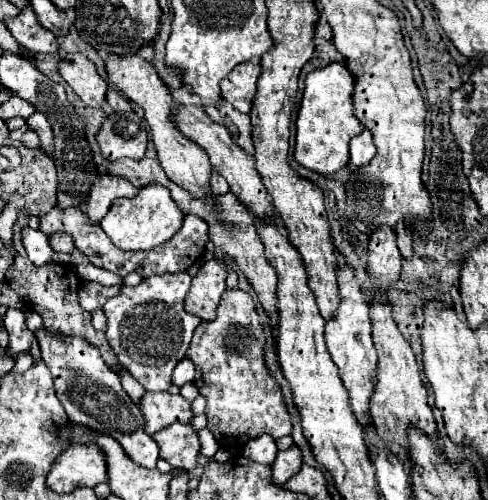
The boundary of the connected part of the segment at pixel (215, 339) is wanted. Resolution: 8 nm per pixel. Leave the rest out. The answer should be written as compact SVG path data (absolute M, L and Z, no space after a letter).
M228 288L216 310L214 320L198 324L192 344L186 352L196 364L194 384L206 396L208 430L216 442L228 444L234 440L248 442L260 434L270 434L276 440L292 434L292 420L278 382L272 378L264 360L266 334L254 298L244 290Z

